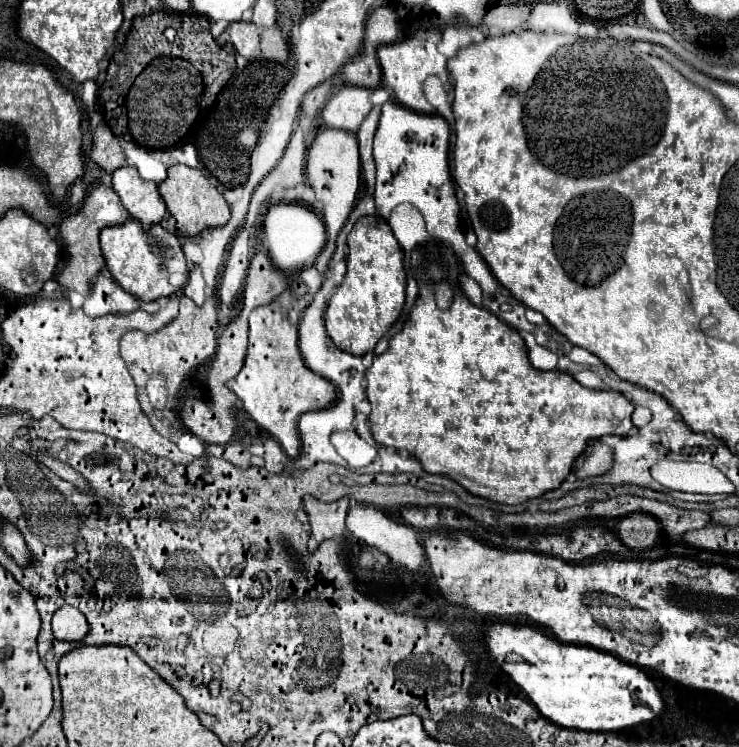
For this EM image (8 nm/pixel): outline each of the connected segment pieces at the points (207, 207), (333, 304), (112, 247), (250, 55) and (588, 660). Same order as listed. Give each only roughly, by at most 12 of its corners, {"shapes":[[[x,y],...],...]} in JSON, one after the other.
{"shapes":[[[187,165],[167,169],[159,195],[177,231],[197,237],[229,221],[218,186]],[[361,217],[325,311],[333,343],[363,357],[405,303],[403,251]],[[135,219],[101,231],[113,279],[139,301],[183,289],[177,235]],[[231,23],[217,43],[233,45],[245,59],[259,59],[259,29]],[[483,627],[555,725],[621,731],[667,711],[641,667],[533,627]]]}

